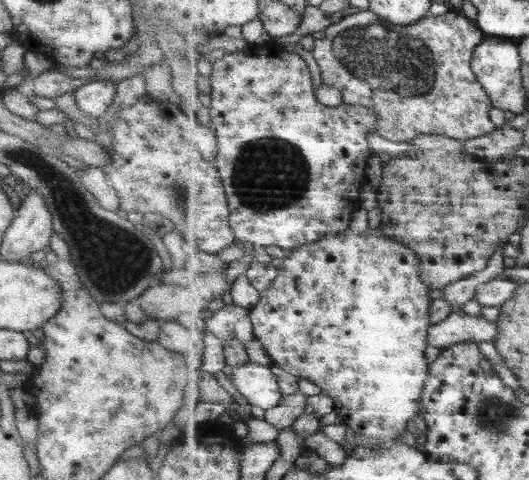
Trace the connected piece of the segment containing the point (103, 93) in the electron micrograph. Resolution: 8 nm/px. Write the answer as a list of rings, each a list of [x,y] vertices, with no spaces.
[[[85,82],[74,92],[74,102],[85,116],[97,119],[116,100],[117,86],[110,82]]]

